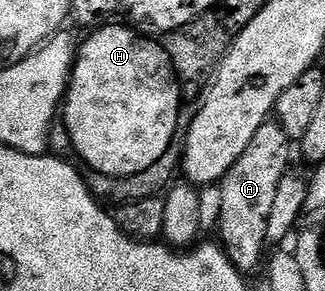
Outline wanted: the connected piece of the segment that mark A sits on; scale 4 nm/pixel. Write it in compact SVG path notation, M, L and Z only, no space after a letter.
M276 120L266 121L259 127L259 131L255 131L255 139L251 139L247 151L243 151L241 158L229 168L227 175L219 182L219 190L221 189L221 214L217 217L217 229L221 232L219 241L225 254L229 257L230 263L242 275L250 275L249 273L255 272L260 265L262 268L263 262L266 260L267 219L271 219L271 206L275 203L275 195L279 195L279 183L283 179L283 175L290 172L291 169L289 145L291 145L291 139L287 135L287 131L283 131L283 127L278 125Z

